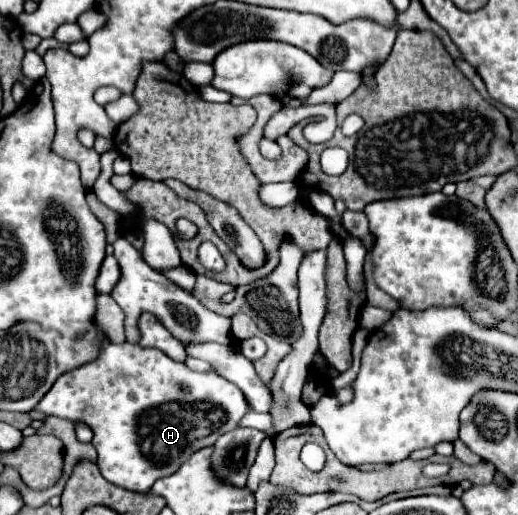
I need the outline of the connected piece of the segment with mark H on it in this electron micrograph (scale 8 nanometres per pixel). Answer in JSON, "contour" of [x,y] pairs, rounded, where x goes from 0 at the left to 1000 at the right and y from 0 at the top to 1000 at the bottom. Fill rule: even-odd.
{"contour":[[[210,664],[187,699],[114,730],[68,796],[87,808],[114,808],[172,827],[180,835],[176,862],[187,874],[187,905],[199,928],[253,955],[288,955],[299,932],[330,924],[376,878],[411,866],[423,847],[454,835],[481,792],[461,753],[415,722],[373,722],[361,707],[330,699],[303,676]]]}

